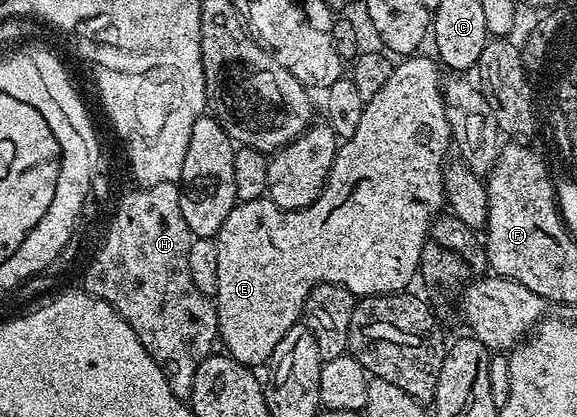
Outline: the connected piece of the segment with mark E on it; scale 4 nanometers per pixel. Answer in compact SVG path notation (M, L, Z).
M408 56L397 61L393 65L386 84L383 84L372 99L365 101L362 121L358 124L358 132L354 132L354 136L343 139L342 145L337 149L334 164L330 168L328 182L318 196L318 200L314 200L314 204L310 204L304 210L283 210L278 204L274 204L271 198L265 196L249 202L237 202L235 208L230 212L230 216L226 216L219 234L215 237L218 248L218 288L214 295L214 301L220 325L218 338L222 346L224 342L223 349L226 353L242 363L243 366L257 368L256 366L262 365L263 362L265 365L271 359L282 340L282 336L286 336L286 332L290 332L292 325L301 321L306 296L320 282L332 282L357 296L371 296L374 294L398 294L407 291L411 287L408 285L411 284L412 277L417 277L424 245L430 241L428 229L432 226L432 217L440 209L443 211L446 206L444 167L446 159L449 157L449 155L447 156L448 150L450 152L450 147L453 145L450 124L447 122L447 108L444 104L442 77L440 78L441 67L435 57L420 57Z

